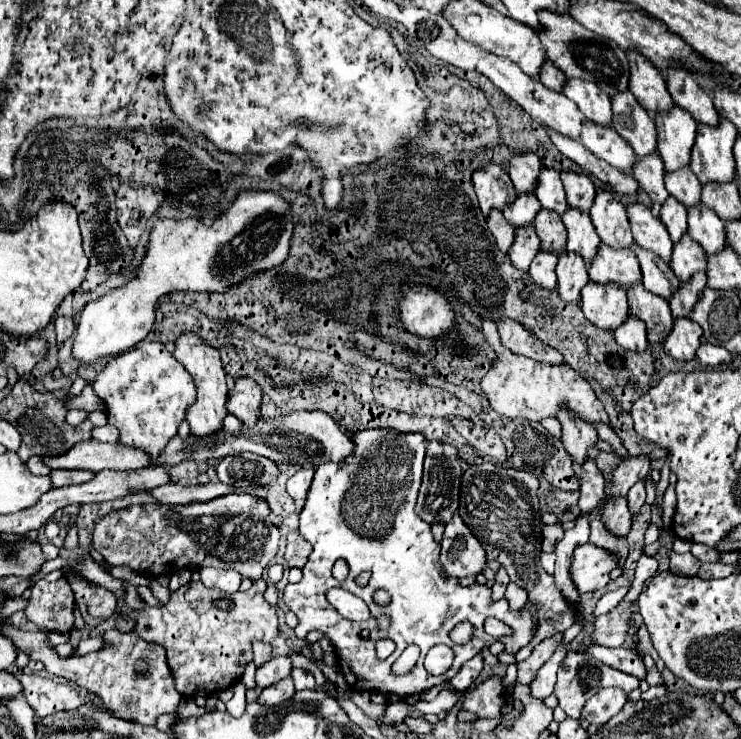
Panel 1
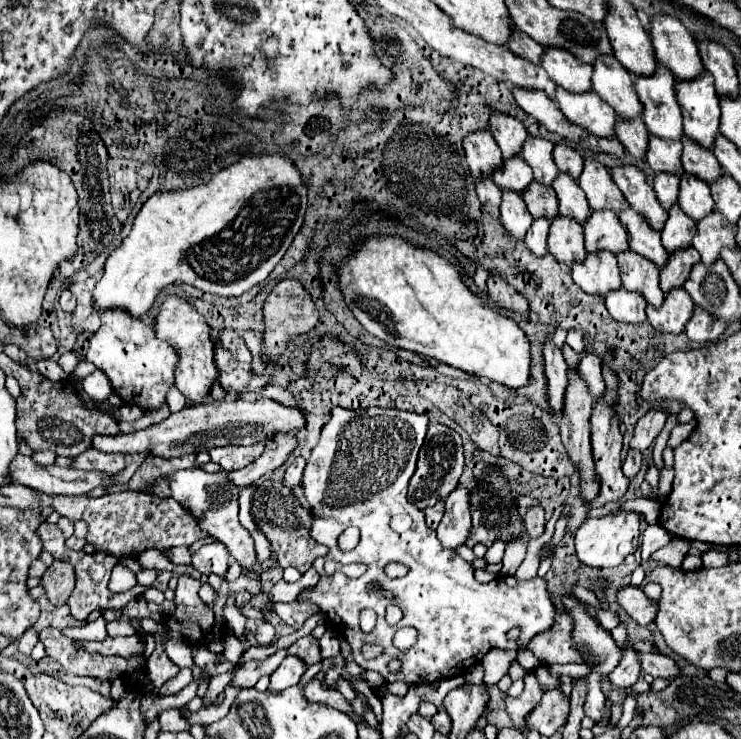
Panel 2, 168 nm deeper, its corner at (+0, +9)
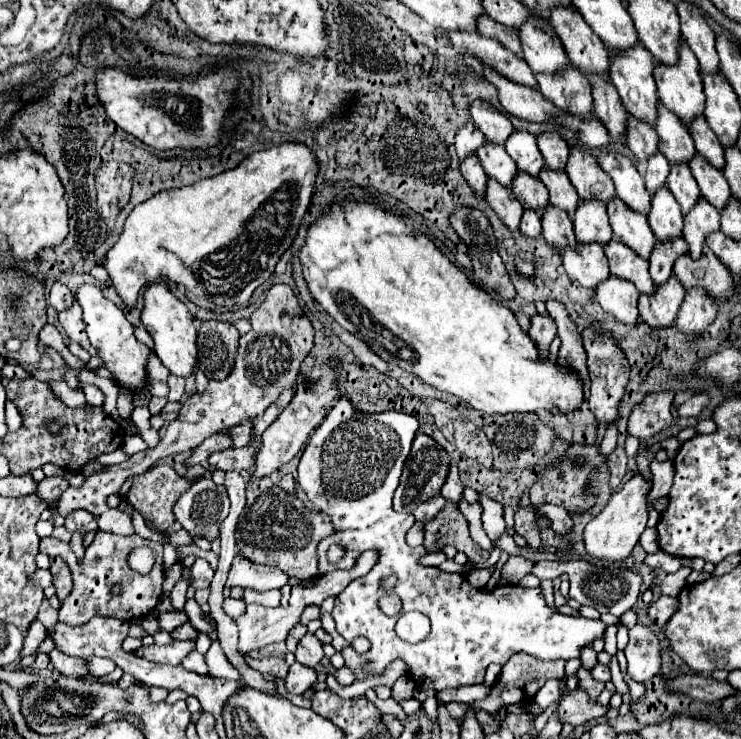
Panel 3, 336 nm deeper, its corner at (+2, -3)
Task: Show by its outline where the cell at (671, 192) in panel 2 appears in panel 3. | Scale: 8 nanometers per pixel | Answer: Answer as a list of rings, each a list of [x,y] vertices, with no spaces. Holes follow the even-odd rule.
[[[656,156],[656,160],[648,160],[648,170],[646,170],[646,190],[650,192],[650,196],[654,196],[658,192],[658,188],[662,188],[668,180],[670,174],[670,164],[668,160],[664,160],[664,156]]]

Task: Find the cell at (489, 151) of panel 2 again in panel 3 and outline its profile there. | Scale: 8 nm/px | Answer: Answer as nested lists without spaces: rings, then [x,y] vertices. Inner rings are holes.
[[[472,122],[464,124],[464,128],[456,132],[456,152],[460,160],[466,160],[468,156],[476,154],[480,146],[484,146],[484,134]]]

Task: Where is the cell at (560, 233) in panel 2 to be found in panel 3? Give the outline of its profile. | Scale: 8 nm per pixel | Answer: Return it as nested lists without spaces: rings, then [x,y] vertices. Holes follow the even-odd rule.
[[[548,206],[542,214],[542,236],[558,252],[566,248],[574,248],[578,244],[572,228],[572,218],[564,210],[554,206]]]

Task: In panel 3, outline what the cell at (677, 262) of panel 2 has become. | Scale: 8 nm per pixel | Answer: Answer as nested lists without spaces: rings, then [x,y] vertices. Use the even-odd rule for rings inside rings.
[[[684,238],[676,240],[676,244],[660,244],[656,242],[656,252],[652,252],[650,260],[650,276],[656,286],[668,282],[672,278],[672,268],[676,258],[688,254],[688,244]]]

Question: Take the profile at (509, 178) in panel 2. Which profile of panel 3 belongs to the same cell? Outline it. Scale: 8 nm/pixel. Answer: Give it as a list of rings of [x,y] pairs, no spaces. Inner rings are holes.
[[[486,144],[484,148],[480,148],[480,152],[476,152],[476,156],[480,158],[490,178],[500,182],[502,186],[512,186],[514,178],[518,176],[518,168],[504,148],[492,148],[492,144]]]

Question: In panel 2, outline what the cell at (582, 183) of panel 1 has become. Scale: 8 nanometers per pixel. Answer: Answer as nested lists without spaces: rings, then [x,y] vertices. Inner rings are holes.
[[[566,144],[554,146],[554,162],[556,162],[560,172],[570,174],[572,178],[578,178],[580,172],[582,172],[582,156]]]

